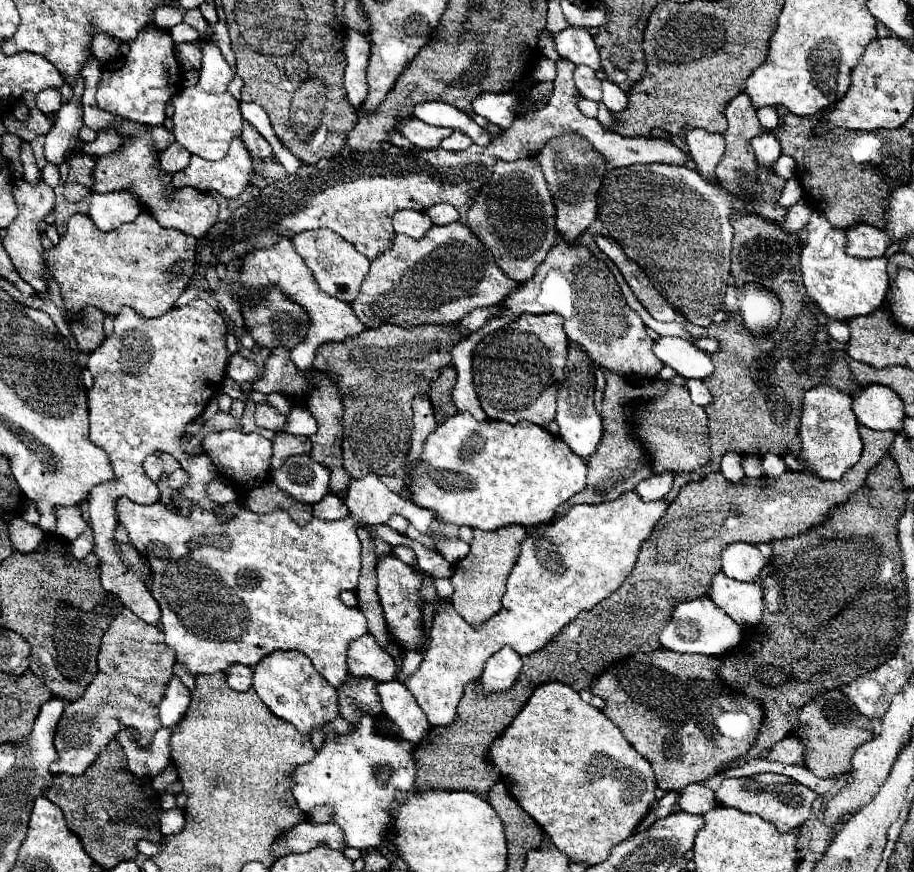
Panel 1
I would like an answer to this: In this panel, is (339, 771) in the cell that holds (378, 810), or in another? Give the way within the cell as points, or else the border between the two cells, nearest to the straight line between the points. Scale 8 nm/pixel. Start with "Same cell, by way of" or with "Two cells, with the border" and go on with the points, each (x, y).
Same cell, by way of (352, 791)

